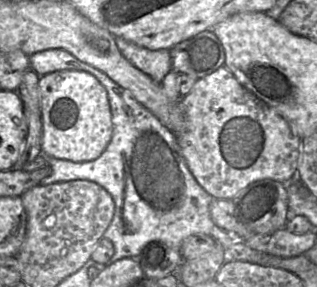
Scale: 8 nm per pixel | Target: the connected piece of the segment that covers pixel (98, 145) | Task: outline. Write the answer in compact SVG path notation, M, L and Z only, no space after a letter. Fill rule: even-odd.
M64 70L40 76L42 152L46 156L73 162L99 158L113 135L110 103L105 87L85 71Z

